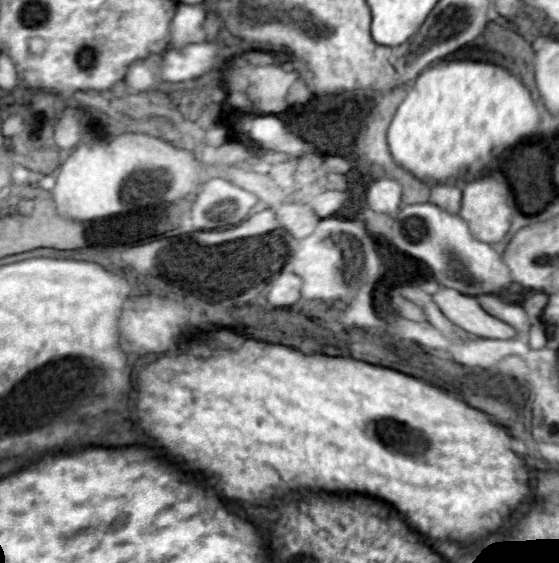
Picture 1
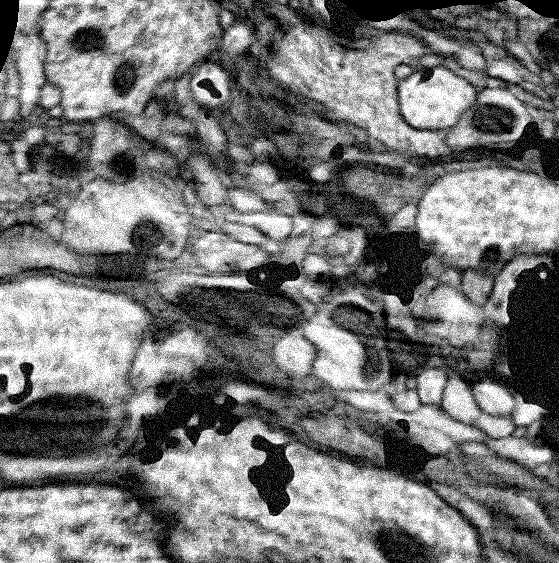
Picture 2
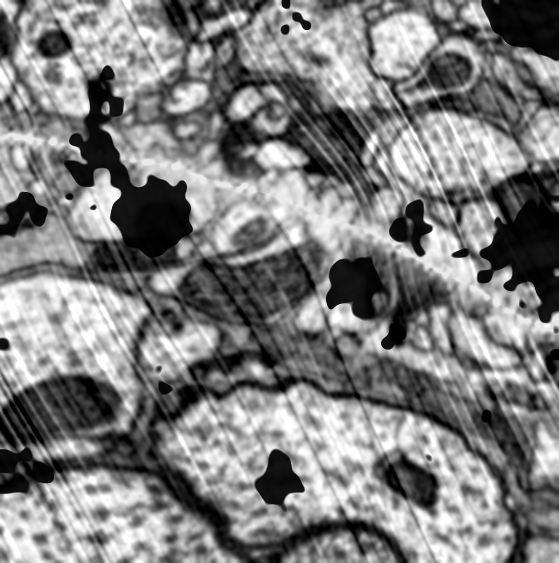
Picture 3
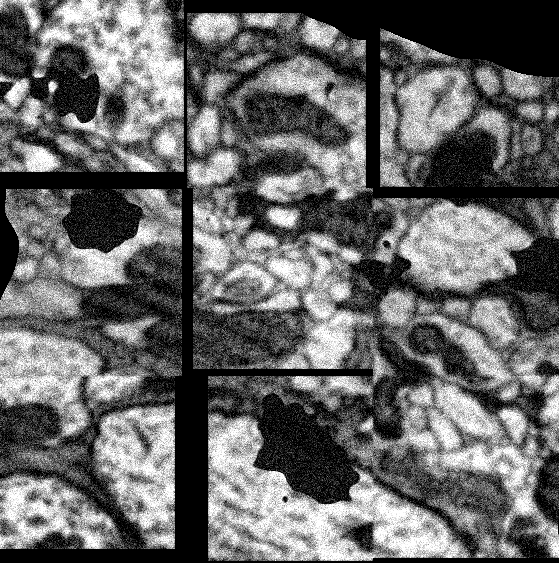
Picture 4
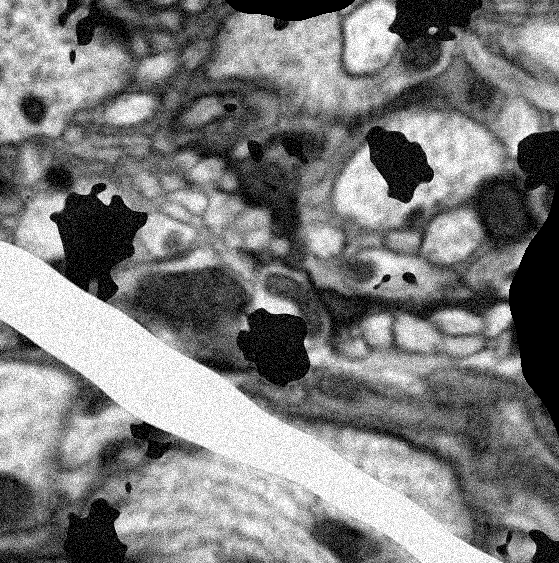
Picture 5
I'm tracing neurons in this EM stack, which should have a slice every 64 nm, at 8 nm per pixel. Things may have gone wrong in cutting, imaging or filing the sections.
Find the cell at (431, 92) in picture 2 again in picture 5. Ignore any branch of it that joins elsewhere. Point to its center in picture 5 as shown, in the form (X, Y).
(371, 34)

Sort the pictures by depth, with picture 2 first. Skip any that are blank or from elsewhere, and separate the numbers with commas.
2, 5, 3, 1, 4

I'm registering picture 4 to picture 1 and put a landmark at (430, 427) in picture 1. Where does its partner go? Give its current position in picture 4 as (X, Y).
(396, 537)

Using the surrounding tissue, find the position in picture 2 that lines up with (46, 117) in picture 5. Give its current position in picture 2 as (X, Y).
(134, 89)

